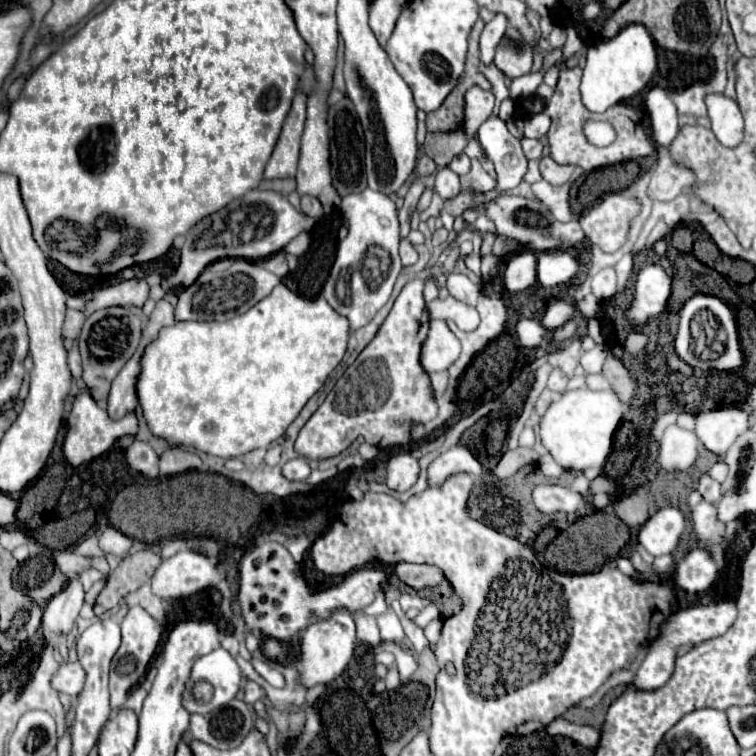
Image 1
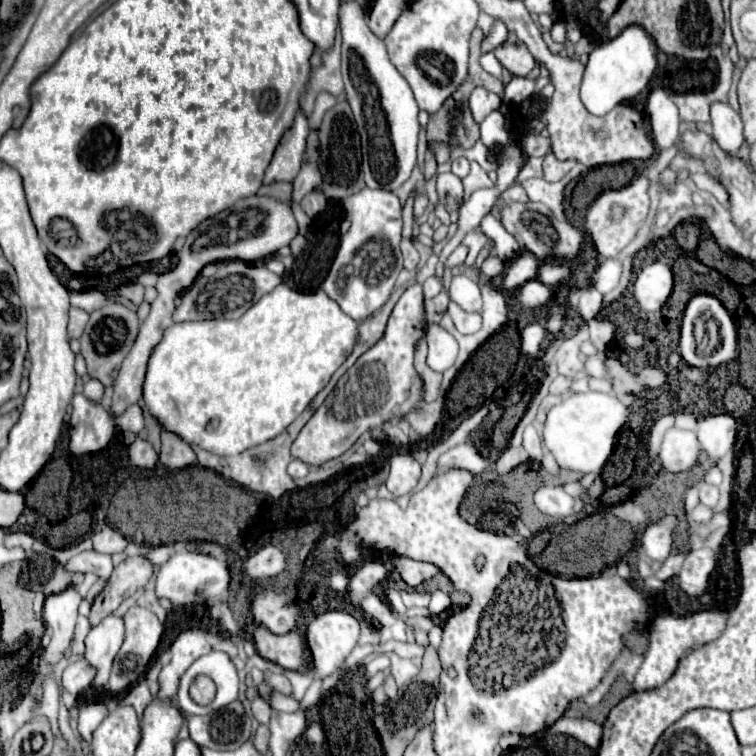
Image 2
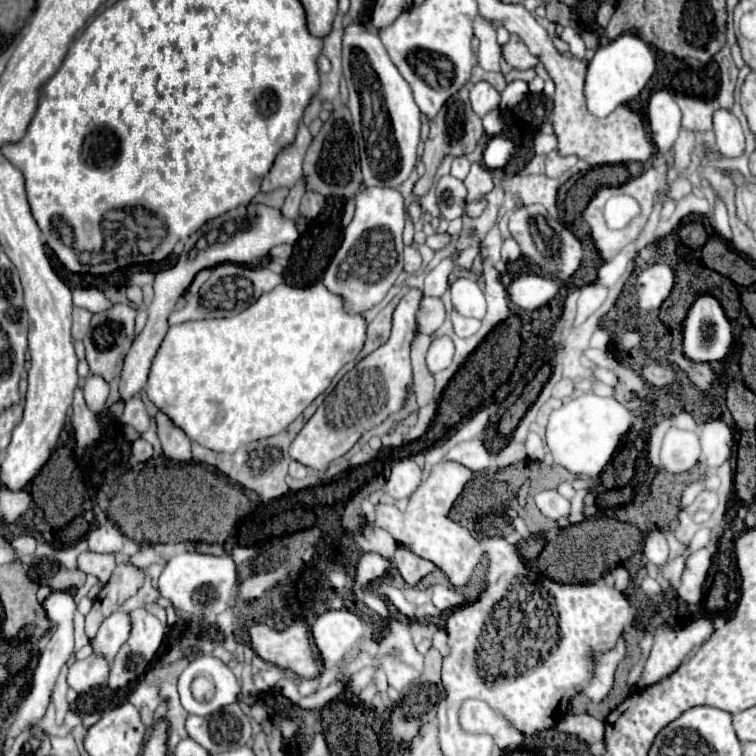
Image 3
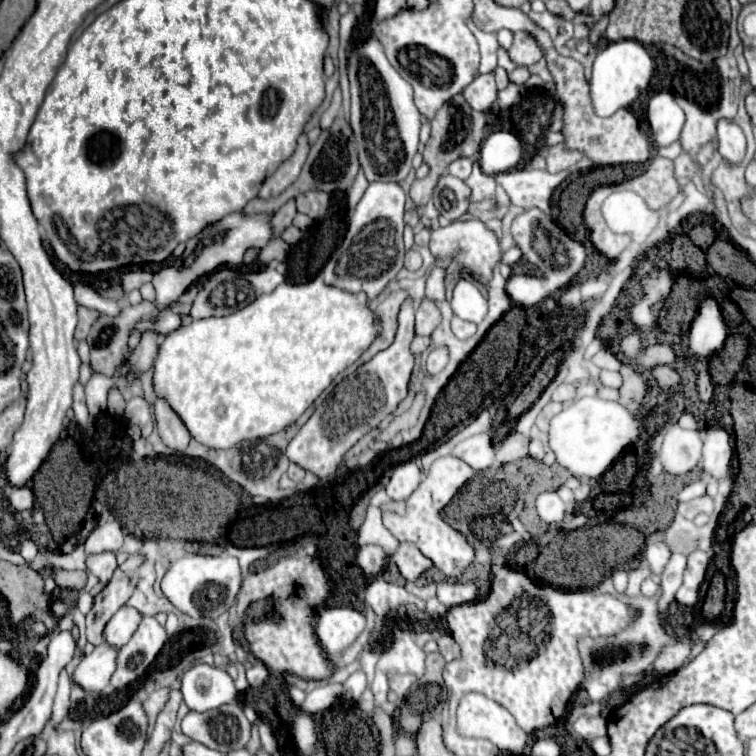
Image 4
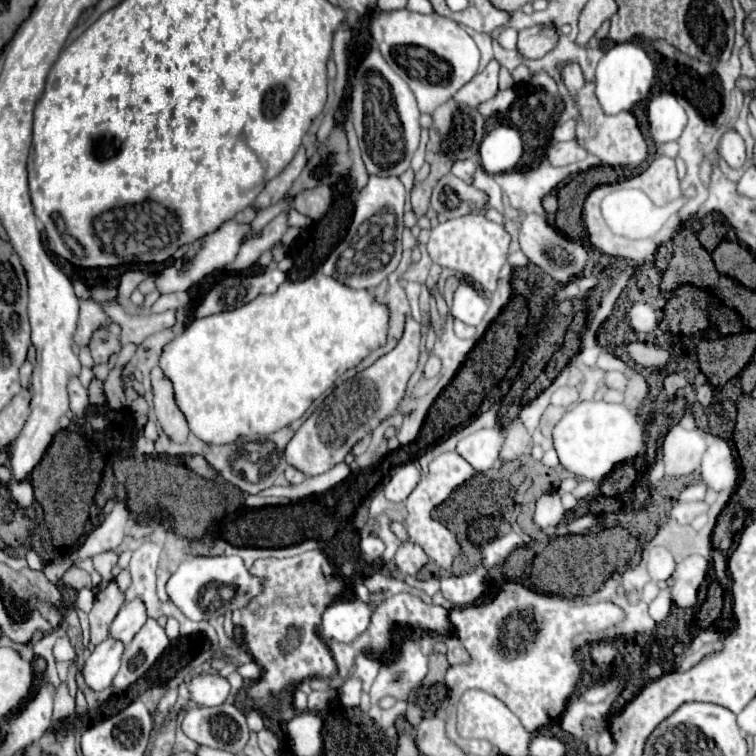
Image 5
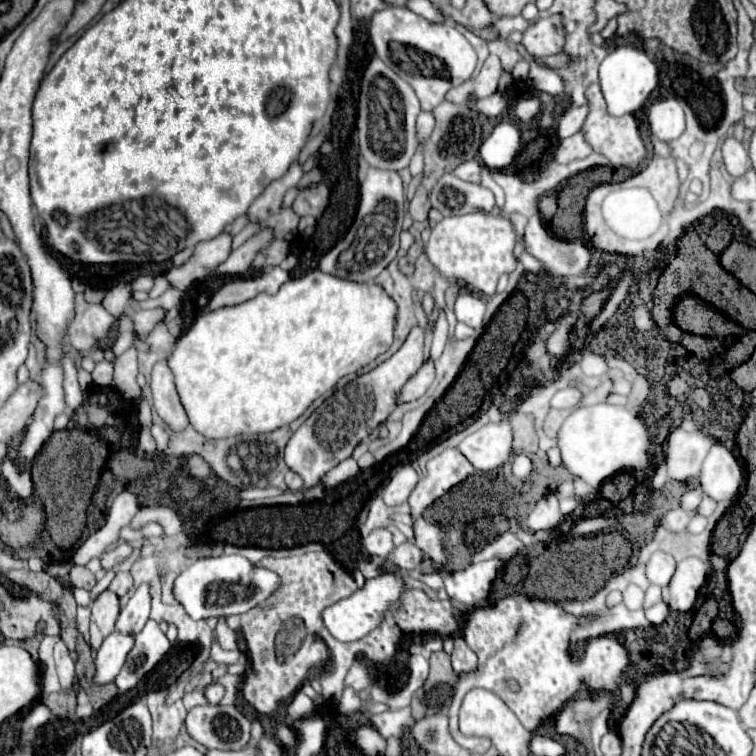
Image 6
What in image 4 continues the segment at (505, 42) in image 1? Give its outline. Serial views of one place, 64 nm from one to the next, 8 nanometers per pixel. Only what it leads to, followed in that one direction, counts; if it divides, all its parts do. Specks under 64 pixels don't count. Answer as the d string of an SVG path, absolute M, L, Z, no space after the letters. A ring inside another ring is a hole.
M516 32L514 42L508 50L508 56L518 66L530 66L542 58L542 52L540 48L536 48L536 42L532 36L528 36L526 32Z

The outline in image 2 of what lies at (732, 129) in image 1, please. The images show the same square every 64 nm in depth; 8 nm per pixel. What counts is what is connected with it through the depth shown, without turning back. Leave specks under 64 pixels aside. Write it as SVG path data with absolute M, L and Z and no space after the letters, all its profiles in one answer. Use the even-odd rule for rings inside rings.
M712 102L710 118L714 128L714 140L726 152L736 154L744 144L742 134L742 118L728 102Z

